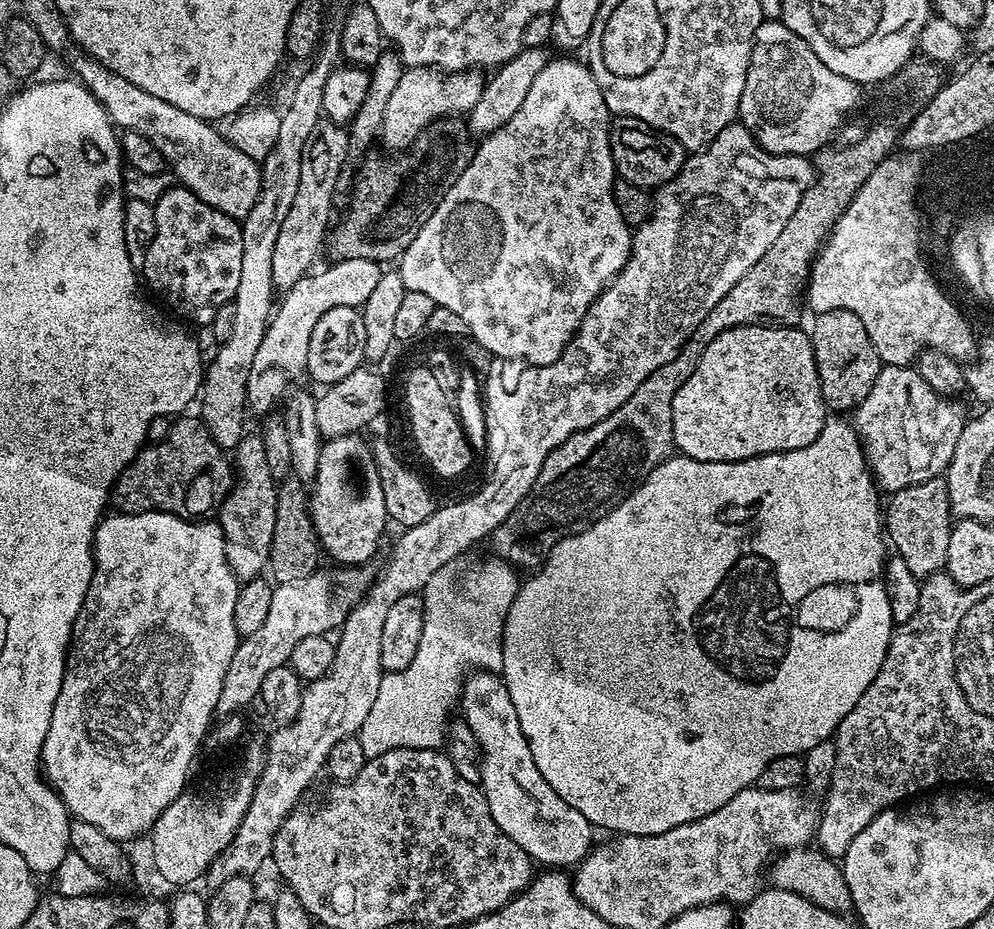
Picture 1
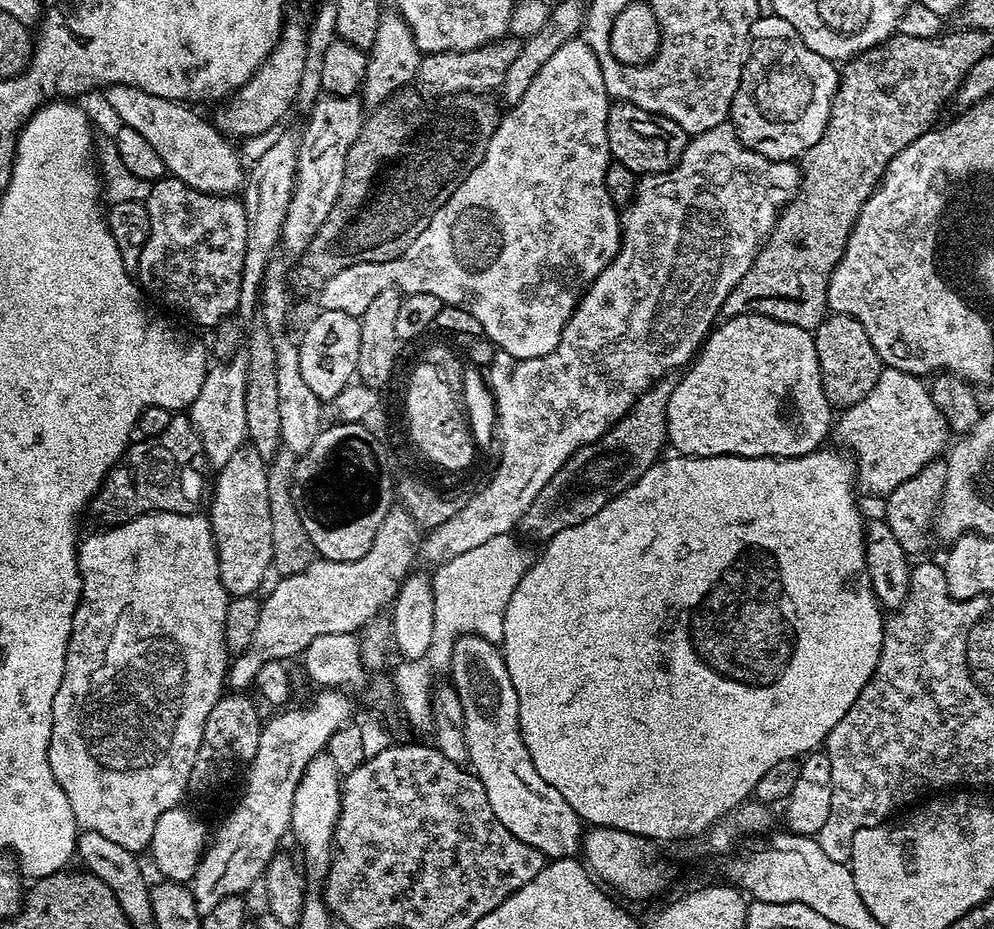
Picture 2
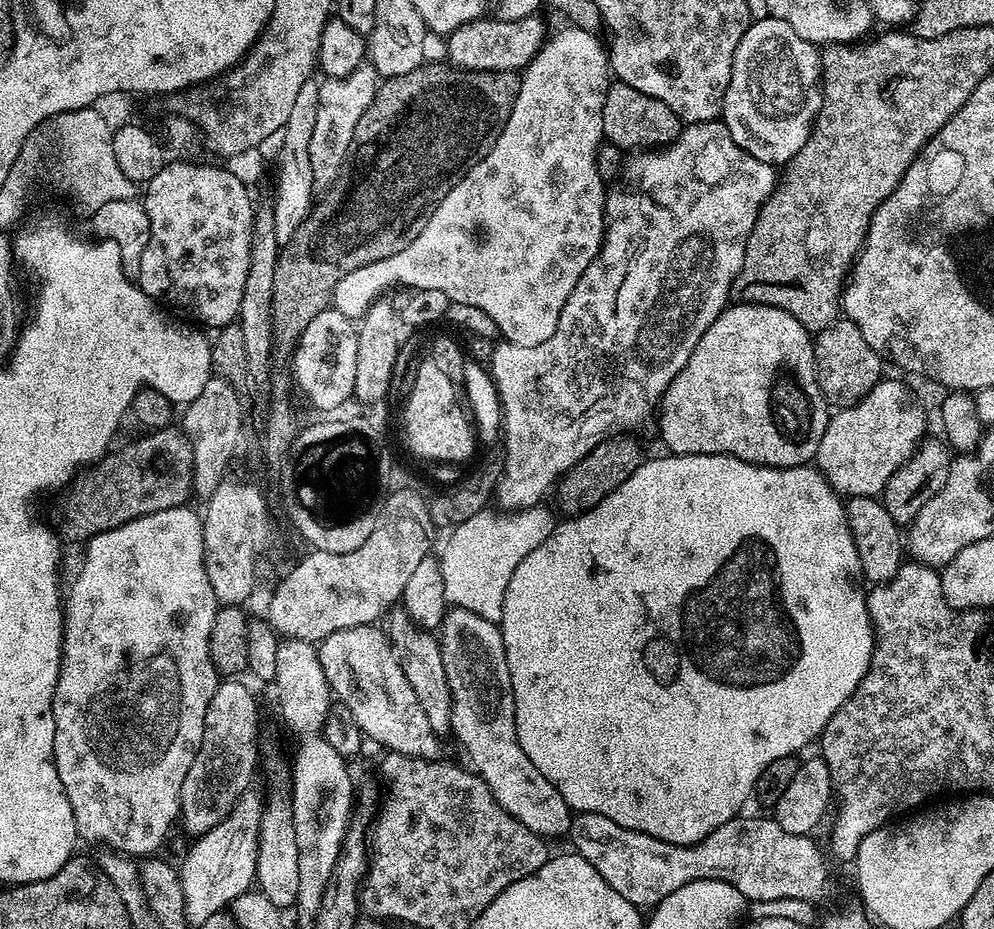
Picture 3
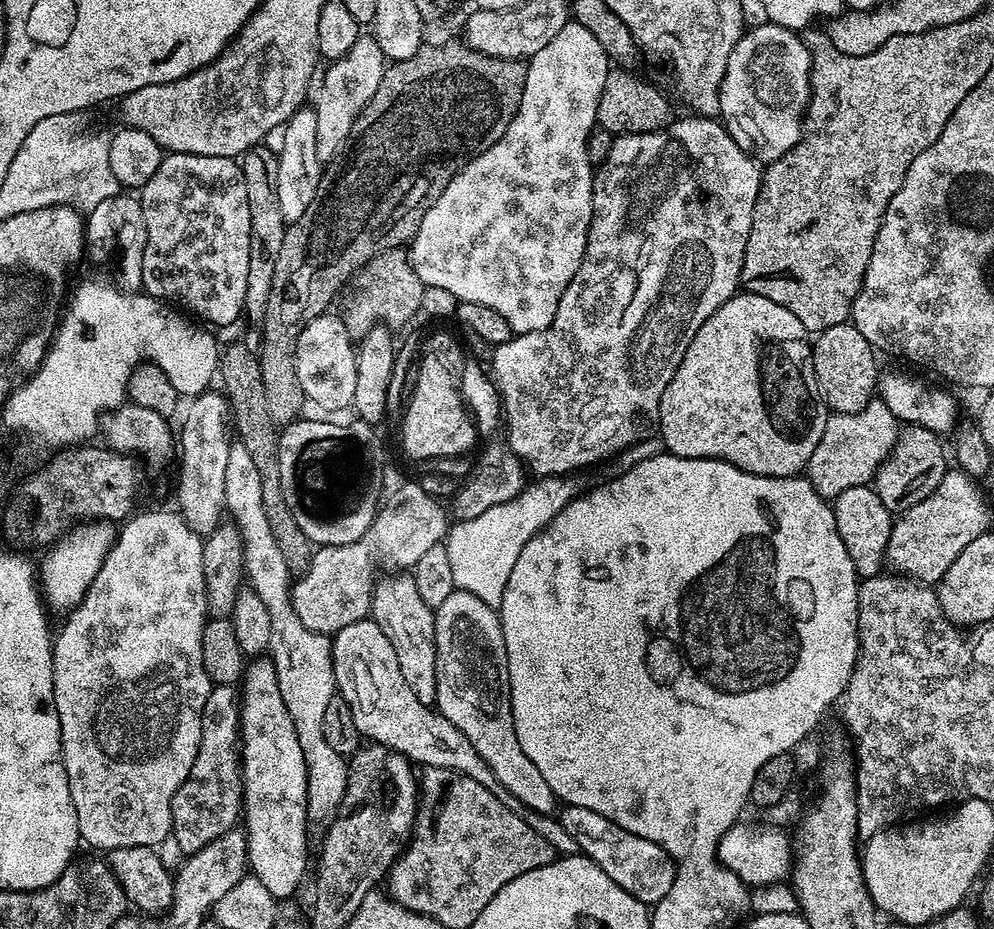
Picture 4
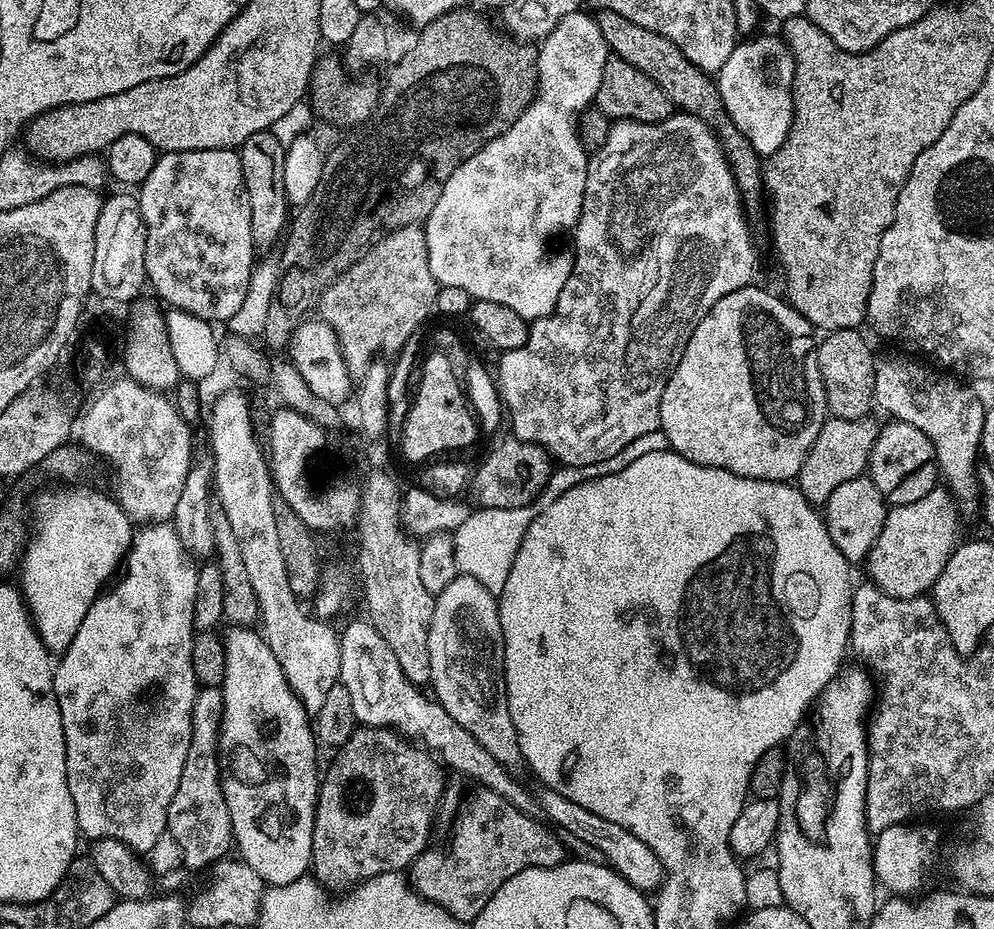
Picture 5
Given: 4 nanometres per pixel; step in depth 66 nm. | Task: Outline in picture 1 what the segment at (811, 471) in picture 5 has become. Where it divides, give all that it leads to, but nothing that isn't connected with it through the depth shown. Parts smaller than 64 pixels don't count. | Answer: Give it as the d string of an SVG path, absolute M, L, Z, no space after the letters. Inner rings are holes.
M884 364L881 367L878 378L874 378L874 390L870 390L870 394L866 394L866 398L862 398L862 402L854 409L854 427L857 436L860 437L860 443L864 446L864 458L868 462L868 468L872 471L872 475L876 481L876 487L881 493L891 494L902 490L911 484L918 482L926 482L935 476L944 476L950 466L950 458L954 458L954 446L958 446L958 434L962 434L966 423L966 415L964 416L964 408L955 399L947 396L940 396L934 390L930 390L930 386L916 372L915 367L894 366L893 364Z

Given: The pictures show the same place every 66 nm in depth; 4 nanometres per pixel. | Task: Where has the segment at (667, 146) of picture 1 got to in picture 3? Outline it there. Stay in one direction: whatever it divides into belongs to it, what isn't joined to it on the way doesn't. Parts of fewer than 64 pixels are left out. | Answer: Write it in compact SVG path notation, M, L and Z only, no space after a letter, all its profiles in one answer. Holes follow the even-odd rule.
M631 82L625 84L609 83L606 102L602 102L602 130L607 143L622 150L655 150L672 144L682 131L682 121L666 102L650 98L642 88Z

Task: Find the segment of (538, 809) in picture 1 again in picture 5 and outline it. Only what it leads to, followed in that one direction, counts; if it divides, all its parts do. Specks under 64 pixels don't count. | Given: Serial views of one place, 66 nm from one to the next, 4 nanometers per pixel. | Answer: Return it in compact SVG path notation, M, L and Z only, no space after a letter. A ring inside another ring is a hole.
M457 574L454 582L450 582L435 597L433 620L429 626L430 656L430 692L431 695L458 722L458 726L466 726L470 732L501 763L504 768L516 770L521 767L522 757L514 726L514 718L510 718L510 706L506 698L506 682L504 681L504 639L500 629L500 605L497 597L482 582L469 576Z

